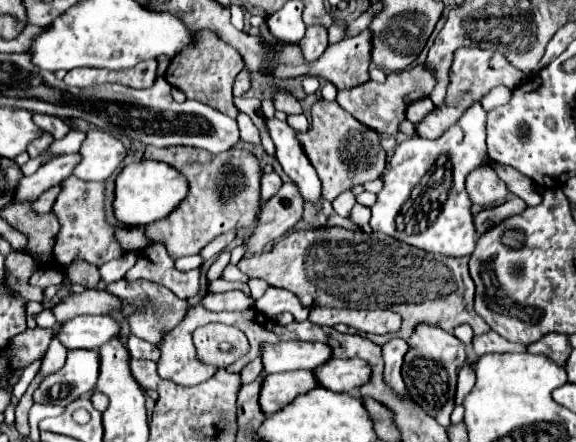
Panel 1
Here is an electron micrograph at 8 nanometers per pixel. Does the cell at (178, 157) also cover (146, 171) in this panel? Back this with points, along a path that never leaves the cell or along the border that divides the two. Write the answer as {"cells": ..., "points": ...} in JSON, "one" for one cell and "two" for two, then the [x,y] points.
{"cells":"two","points":[[141,158],[165,162],[172,165],[172,168],[175,168],[178,172],[181,172],[182,176],[186,177],[188,183],[188,193],[184,198]]}

